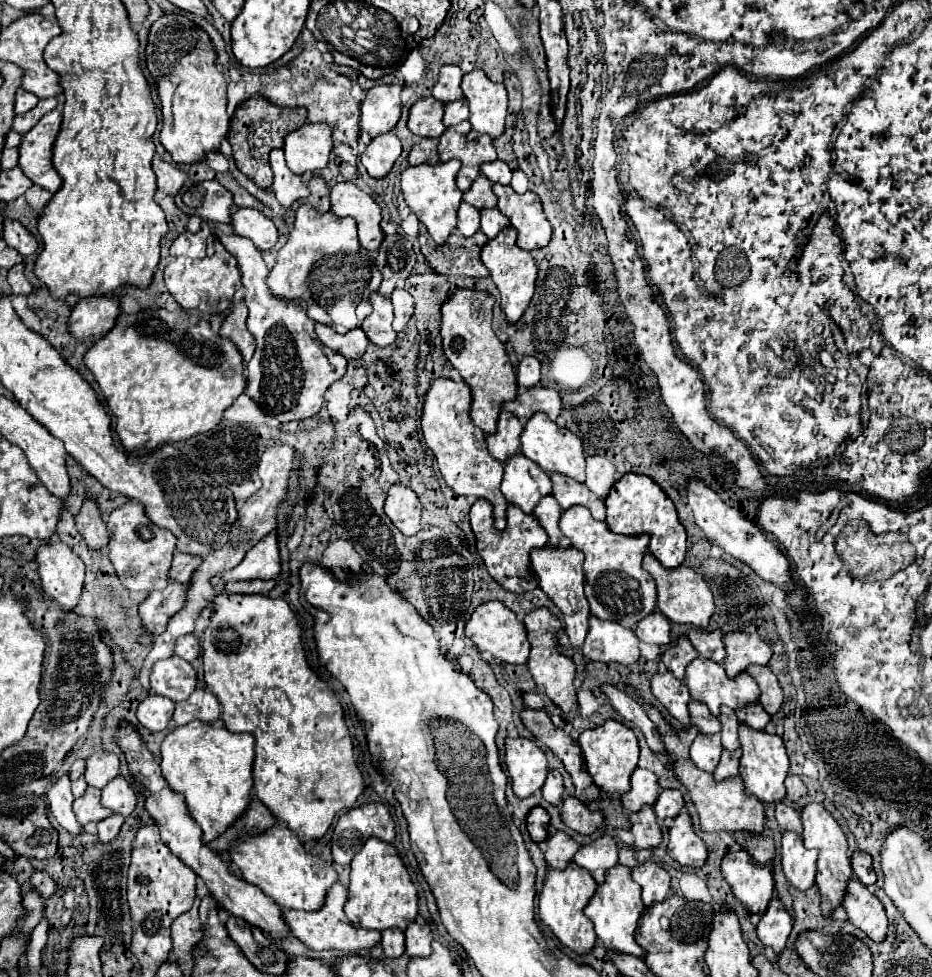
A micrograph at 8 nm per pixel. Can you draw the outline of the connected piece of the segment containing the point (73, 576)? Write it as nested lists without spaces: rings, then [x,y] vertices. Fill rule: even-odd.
[[[52,541],[36,551],[44,593],[66,609],[74,609],[84,587],[84,563],[64,543]]]

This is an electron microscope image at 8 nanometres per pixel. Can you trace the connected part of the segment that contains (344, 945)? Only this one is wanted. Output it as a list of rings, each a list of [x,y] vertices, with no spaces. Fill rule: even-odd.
[[[336,883],[330,889],[330,895],[326,899],[326,907],[322,907],[322,911],[284,911],[284,919],[286,923],[290,923],[292,935],[298,937],[302,943],[306,943],[310,949],[314,951],[324,951],[324,949],[338,949],[338,951],[346,951],[346,953],[358,953],[362,949],[372,949],[380,943],[382,935],[380,931],[372,931],[372,929],[362,929],[362,927],[354,927],[344,913],[344,905],[346,905],[346,897],[348,893],[344,891],[344,887],[340,883]]]

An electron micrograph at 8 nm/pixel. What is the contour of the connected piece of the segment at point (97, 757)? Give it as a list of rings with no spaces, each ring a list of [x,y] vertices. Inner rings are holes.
[[[98,751],[86,759],[86,783],[102,789],[120,773],[120,759],[114,753]]]

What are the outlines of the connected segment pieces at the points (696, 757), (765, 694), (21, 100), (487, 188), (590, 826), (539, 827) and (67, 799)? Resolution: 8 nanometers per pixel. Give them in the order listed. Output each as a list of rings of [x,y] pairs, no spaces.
[[[698,735],[696,741],[690,747],[690,757],[694,761],[696,767],[712,773],[720,761],[720,753],[722,753],[722,743],[720,743],[720,735]]]
[[[750,667],[748,675],[752,675],[756,679],[756,683],[760,685],[760,705],[770,713],[776,715],[778,709],[782,707],[784,701],[784,693],[782,687],[776,679],[776,675],[770,671],[770,667]]]
[[[22,87],[16,91],[16,103],[14,103],[14,111],[18,113],[18,115],[22,115],[22,113],[28,113],[30,109],[34,109],[34,105],[38,103],[40,99],[34,95],[34,93],[28,93],[28,91],[24,91]]]
[[[480,175],[472,187],[464,193],[464,201],[474,205],[476,209],[488,209],[496,207],[496,195],[492,191],[492,181],[488,181],[484,175]]]
[[[566,797],[562,803],[562,821],[578,831],[580,835],[592,835],[598,829],[604,829],[602,811],[590,811],[576,797]]]
[[[534,807],[528,815],[528,833],[536,843],[542,843],[548,839],[548,825],[550,825],[550,817],[546,809]]]
[[[60,777],[52,789],[48,791],[48,801],[50,801],[50,811],[56,817],[56,821],[72,835],[80,835],[84,833],[84,827],[78,823],[74,811],[72,811],[72,803],[74,803],[74,795],[70,791],[70,779],[68,777]]]

